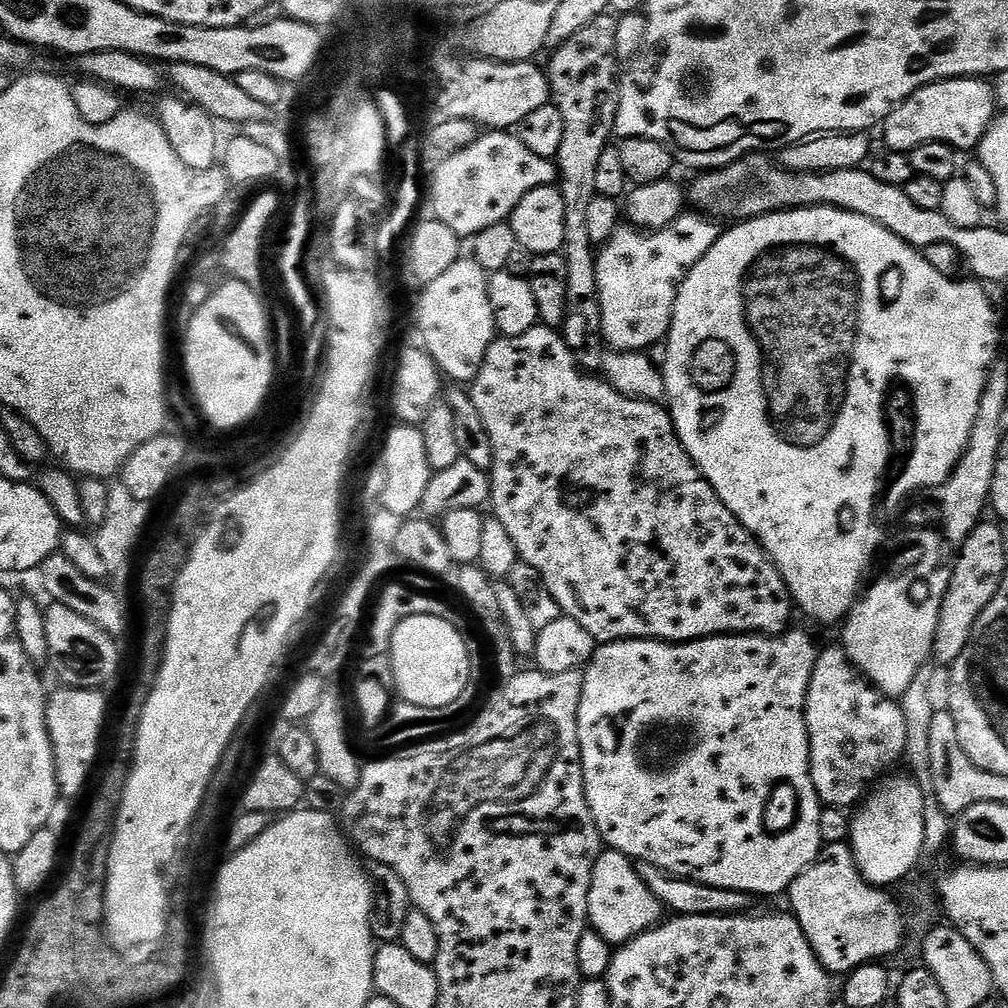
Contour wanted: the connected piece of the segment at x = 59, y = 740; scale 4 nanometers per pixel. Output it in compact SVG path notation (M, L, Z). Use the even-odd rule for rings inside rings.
M57 687L56 693L48 696L46 722L56 759L56 782L61 797L76 796L88 780L88 771L96 760L100 748L100 731L104 728L104 711L108 704L104 692L95 688Z

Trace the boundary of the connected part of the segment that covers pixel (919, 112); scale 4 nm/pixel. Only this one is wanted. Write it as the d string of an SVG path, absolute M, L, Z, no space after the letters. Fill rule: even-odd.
M953 78L937 80L920 88L896 105L882 125L889 149L905 154L926 142L942 142L951 148L975 149L998 115L993 85L984 78Z

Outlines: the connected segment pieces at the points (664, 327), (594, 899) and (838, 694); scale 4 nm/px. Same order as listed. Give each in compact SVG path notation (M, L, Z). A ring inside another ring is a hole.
M681 214L673 224L668 224L657 232L645 232L636 226L621 226L605 244L599 245L596 254L596 296L600 300L602 310L603 343L609 349L620 352L644 352L651 344L656 344L659 340L661 343L667 337L680 283L686 279L688 271L707 254L710 246L718 242L722 231L721 225L715 224L715 219L704 214L691 215Z
M601 851L600 857L596 859L588 895L591 927L609 944L619 946L655 928L662 920L660 912L662 913L660 899L653 894L650 886L646 886L646 882L642 882L636 872L636 864L623 852Z
M843 647L828 648L825 652L823 649L817 655L808 697L804 703L804 717L808 727L812 781L821 801L829 808L848 810L859 805L869 789L888 772L887 768L904 755L906 718L901 705L868 683L867 679L856 671Z

